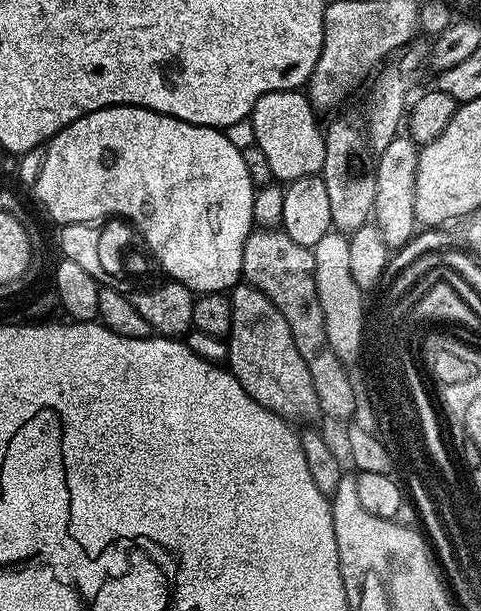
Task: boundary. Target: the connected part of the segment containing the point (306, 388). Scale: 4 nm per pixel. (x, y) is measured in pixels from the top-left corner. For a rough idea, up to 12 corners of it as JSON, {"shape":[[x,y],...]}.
{"shape":[[228,293],[228,371],[286,418],[318,415],[315,382],[275,302]]}

